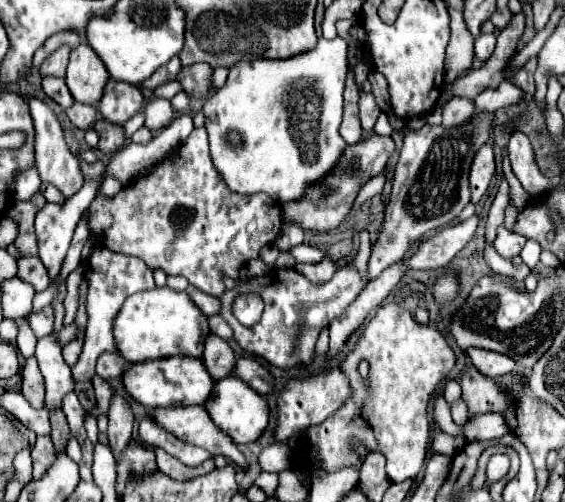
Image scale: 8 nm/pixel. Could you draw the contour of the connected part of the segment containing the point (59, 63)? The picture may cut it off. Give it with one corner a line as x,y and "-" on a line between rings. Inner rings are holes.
62,45
60,51
54,51
40,67
40,73
42,77
44,75
56,75
56,77
64,77
64,71
66,71
66,65
68,65
68,55
70,55
70,47
68,45

